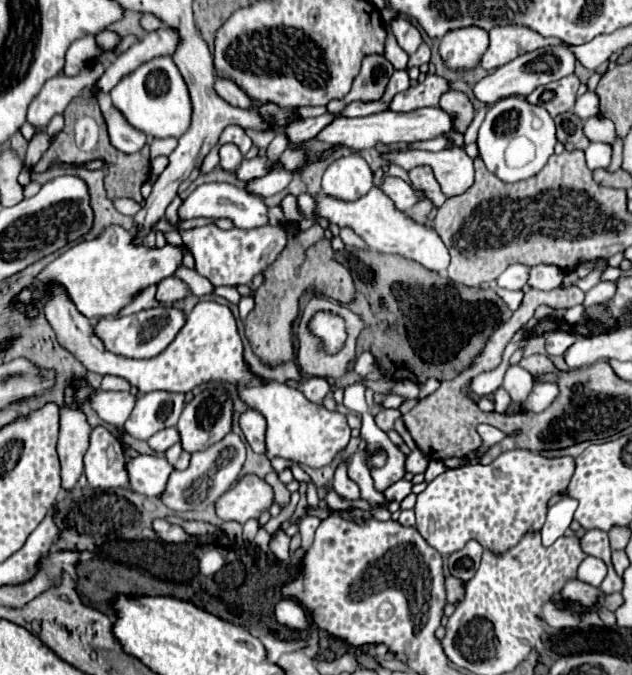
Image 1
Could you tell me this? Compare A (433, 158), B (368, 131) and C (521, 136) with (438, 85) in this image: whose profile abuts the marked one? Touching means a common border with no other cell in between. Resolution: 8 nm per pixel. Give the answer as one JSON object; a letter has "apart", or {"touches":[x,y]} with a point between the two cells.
{"A":"apart","B":{"touches":[412,110]},"C":"apart"}

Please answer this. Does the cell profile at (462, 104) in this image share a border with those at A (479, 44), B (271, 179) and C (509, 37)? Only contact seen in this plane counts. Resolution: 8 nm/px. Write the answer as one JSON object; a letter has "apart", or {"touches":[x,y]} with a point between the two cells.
{"A":"apart","B":"apart","C":"apart"}

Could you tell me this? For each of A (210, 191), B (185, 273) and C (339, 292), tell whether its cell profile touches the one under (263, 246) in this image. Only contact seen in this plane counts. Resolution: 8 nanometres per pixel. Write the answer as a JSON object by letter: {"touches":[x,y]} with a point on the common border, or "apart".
{"A":{"touches":[251,228]},"B":{"touches":[203,276]},"C":{"touches":[282,248]}}

